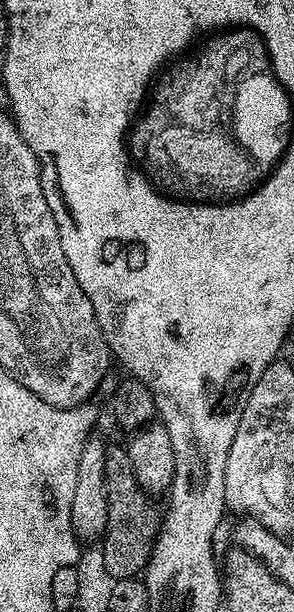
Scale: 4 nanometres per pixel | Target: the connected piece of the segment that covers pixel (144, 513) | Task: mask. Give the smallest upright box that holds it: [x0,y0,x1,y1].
[99,447,162,578]

